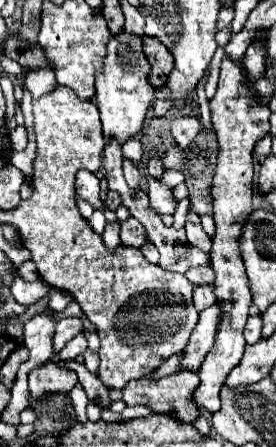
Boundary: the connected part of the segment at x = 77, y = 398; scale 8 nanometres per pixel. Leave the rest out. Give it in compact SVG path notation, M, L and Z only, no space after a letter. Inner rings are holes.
M76 382L76 386L70 390L70 398L72 398L72 404L74 404L74 408L76 408L78 422L88 420L88 418L86 418L86 404L88 404L88 396L86 396L86 390L82 388L80 382Z

